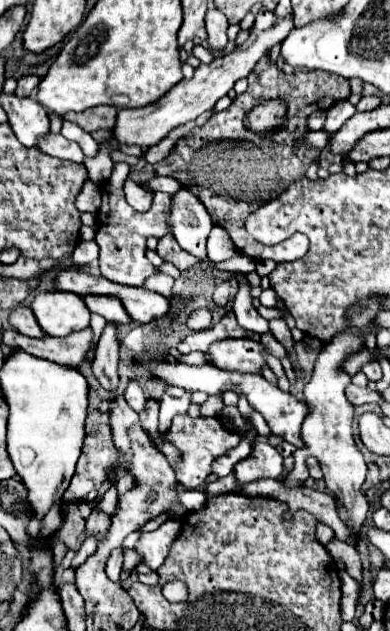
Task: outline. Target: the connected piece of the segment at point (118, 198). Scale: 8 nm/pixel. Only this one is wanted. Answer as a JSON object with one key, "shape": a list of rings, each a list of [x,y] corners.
{"shape":[[[116,163],[114,173],[106,185],[102,185],[102,205],[96,213],[98,217],[98,231],[96,231],[96,243],[100,245],[100,271],[106,279],[122,285],[136,285],[142,287],[144,281],[156,273],[154,265],[146,257],[146,239],[148,237],[164,237],[170,233],[170,209],[172,209],[172,197],[166,193],[156,193],[156,199],[152,203],[152,209],[146,213],[140,213],[132,209],[126,203],[122,183],[126,181],[130,173],[130,167],[126,163]]]}

